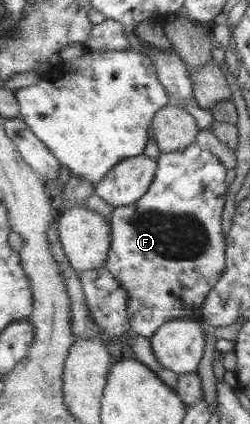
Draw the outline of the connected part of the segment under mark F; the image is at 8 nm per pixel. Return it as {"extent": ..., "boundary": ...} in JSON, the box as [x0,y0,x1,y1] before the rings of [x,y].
{"extent":[108,142,229,339],"boundary":[[[199,142],[191,144],[187,149],[176,152],[161,153],[157,158],[159,162],[155,182],[152,182],[151,189],[135,205],[115,207],[111,215],[112,225],[112,244],[108,253],[108,270],[122,283],[122,286],[129,294],[129,321],[132,332],[149,339],[156,334],[156,331],[167,322],[174,319],[186,319],[199,317],[203,302],[211,290],[217,285],[217,282],[225,274],[227,269],[227,236],[224,236],[222,230],[222,212],[224,212],[224,202],[228,194],[229,185],[226,184],[228,178],[228,169],[223,162],[220,162],[218,155],[214,154],[206,147],[202,147]]]}

